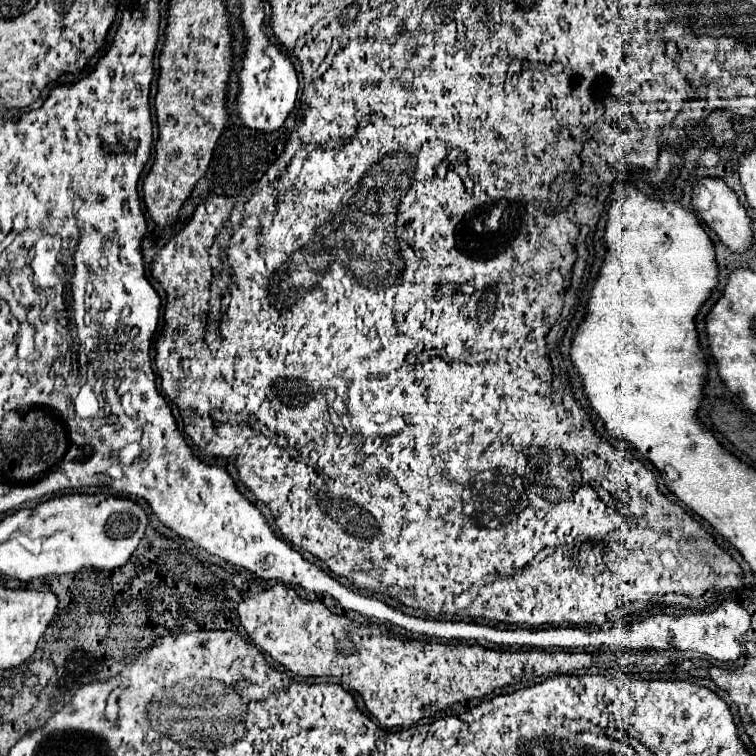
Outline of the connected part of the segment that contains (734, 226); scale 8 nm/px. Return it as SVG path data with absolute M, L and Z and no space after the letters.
M705 176L699 180L701 190L705 190L709 202L697 206L701 220L719 236L719 240L733 252L745 252L751 244L751 220L741 208L737 194L721 180Z

